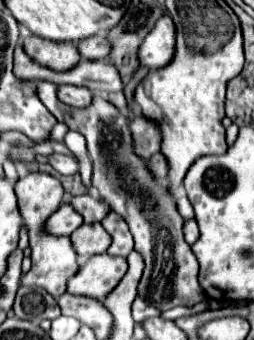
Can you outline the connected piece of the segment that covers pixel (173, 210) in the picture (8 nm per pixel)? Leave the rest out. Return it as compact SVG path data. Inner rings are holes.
M40 81L38 97L58 121L64 121L70 129L86 137L88 151L94 161L92 187L118 215L124 217L124 221L128 223L134 235L136 251L142 255L146 265L138 285L138 295L160 311L166 311L178 305L194 307L196 303L204 299L202 295L204 291L198 283L196 255L192 253L182 233L184 219L178 213L176 201L172 199L168 185L158 181L150 173L148 161L134 153L134 139L128 127L128 119L100 95L96 95L96 101L92 101L92 105L86 109L64 105L58 99L56 89L58 87L54 83Z

